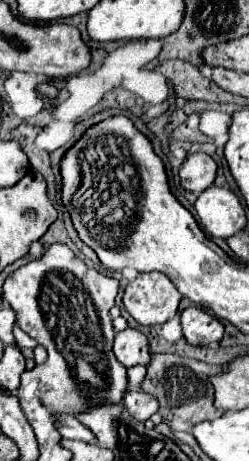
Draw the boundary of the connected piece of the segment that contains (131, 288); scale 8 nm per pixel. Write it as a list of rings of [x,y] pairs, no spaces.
[[[161,272],[139,274],[131,280],[123,294],[125,310],[141,326],[165,324],[177,314],[181,292],[177,286]]]

